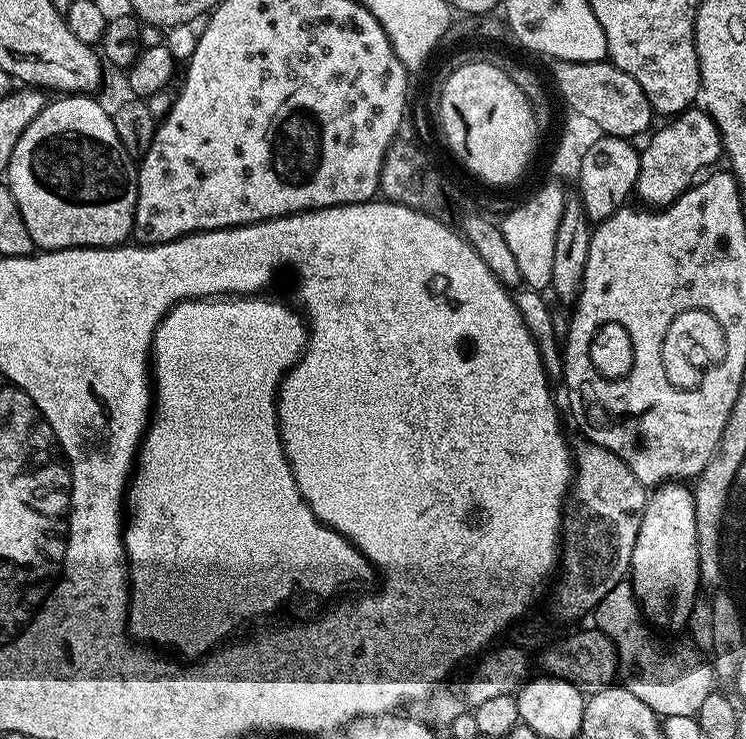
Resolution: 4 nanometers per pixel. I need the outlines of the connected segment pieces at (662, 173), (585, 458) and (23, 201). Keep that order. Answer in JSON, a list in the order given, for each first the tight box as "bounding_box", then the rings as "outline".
[{"bounding_box":[634,106,724,210],"outline":[[[700,106],[679,113],[656,130],[647,137],[648,145],[639,149],[640,165],[634,192],[645,200],[641,200],[645,205],[659,210],[675,202],[686,189],[692,187],[701,173],[711,169],[711,164],[724,156],[724,143],[714,118],[710,118],[710,114]]]},{"bounding_box":[556,442,649,619],"outline":[[[591,442],[582,443],[574,452],[574,475],[570,485],[570,499],[566,504],[566,515],[562,520],[562,540],[565,545],[576,544],[576,564],[568,564],[564,568],[564,581],[556,588],[556,604],[566,619],[584,616],[591,613],[614,590],[614,586],[625,583],[632,567],[634,542],[638,538],[638,530],[642,522],[644,507],[648,504],[649,493],[638,478],[610,450]]]},{"bounding_box":[7,94,138,252],"outline":[[[64,94],[53,104],[45,103],[38,118],[18,138],[18,146],[14,146],[8,163],[7,186],[14,194],[14,202],[18,202],[33,245],[45,252],[63,248],[114,248],[133,235],[138,168],[124,149],[125,141],[109,109],[104,109],[96,98],[92,94]]]}]

